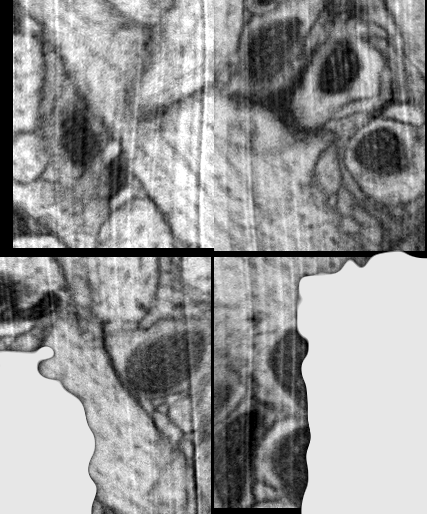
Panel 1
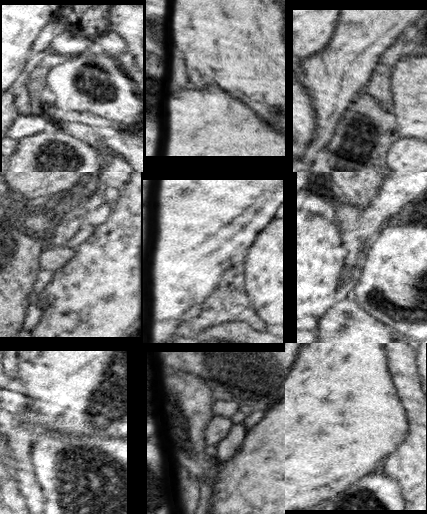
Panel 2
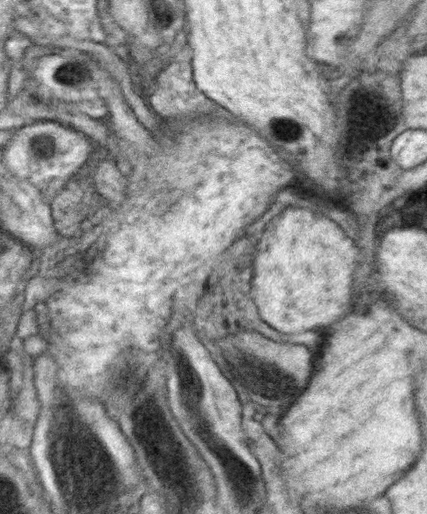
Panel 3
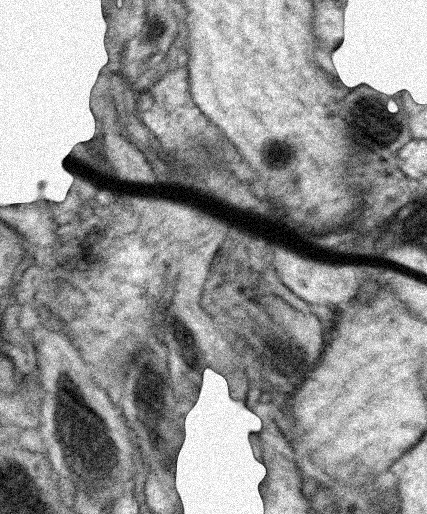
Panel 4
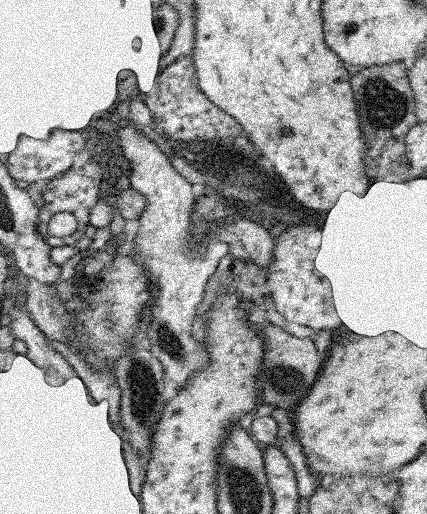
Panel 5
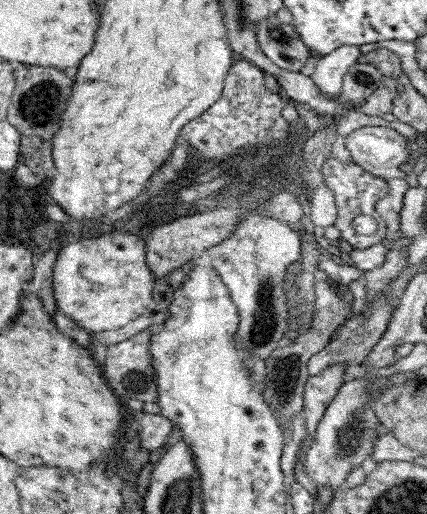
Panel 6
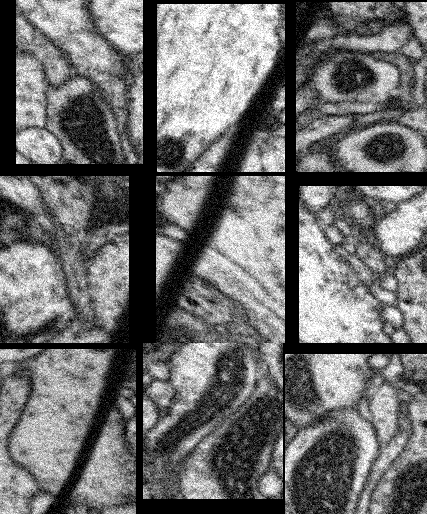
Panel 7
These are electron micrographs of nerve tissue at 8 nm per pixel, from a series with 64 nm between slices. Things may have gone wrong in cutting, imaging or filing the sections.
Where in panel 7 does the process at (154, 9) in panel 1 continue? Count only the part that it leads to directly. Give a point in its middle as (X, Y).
(120, 0)

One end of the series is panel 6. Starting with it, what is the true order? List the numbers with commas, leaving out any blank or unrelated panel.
6, 5, 4, 3, 7, 2, 1

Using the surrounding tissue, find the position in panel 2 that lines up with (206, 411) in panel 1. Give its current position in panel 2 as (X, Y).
(191, 427)

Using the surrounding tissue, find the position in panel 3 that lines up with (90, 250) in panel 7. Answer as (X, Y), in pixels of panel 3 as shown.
(346, 227)

